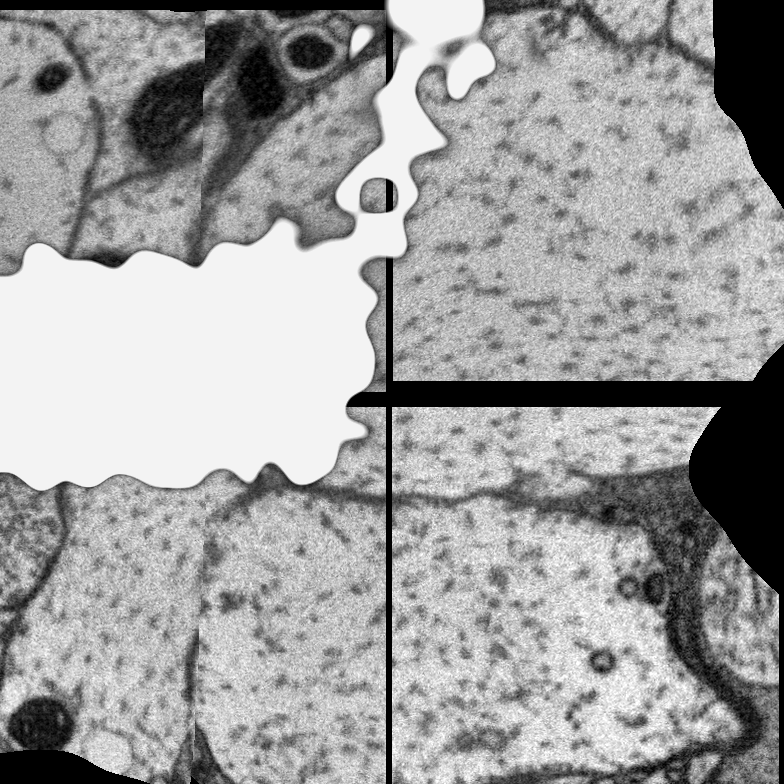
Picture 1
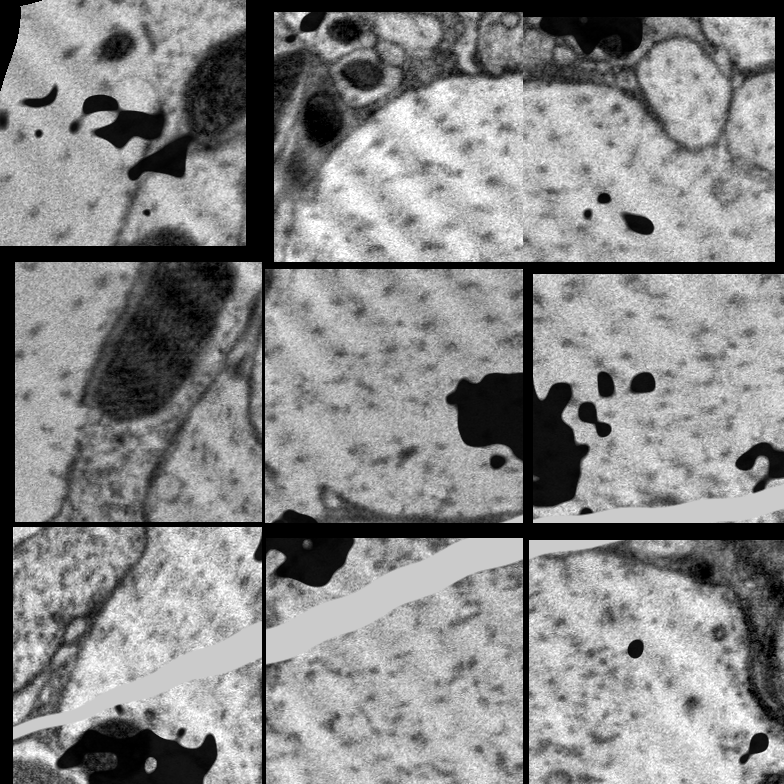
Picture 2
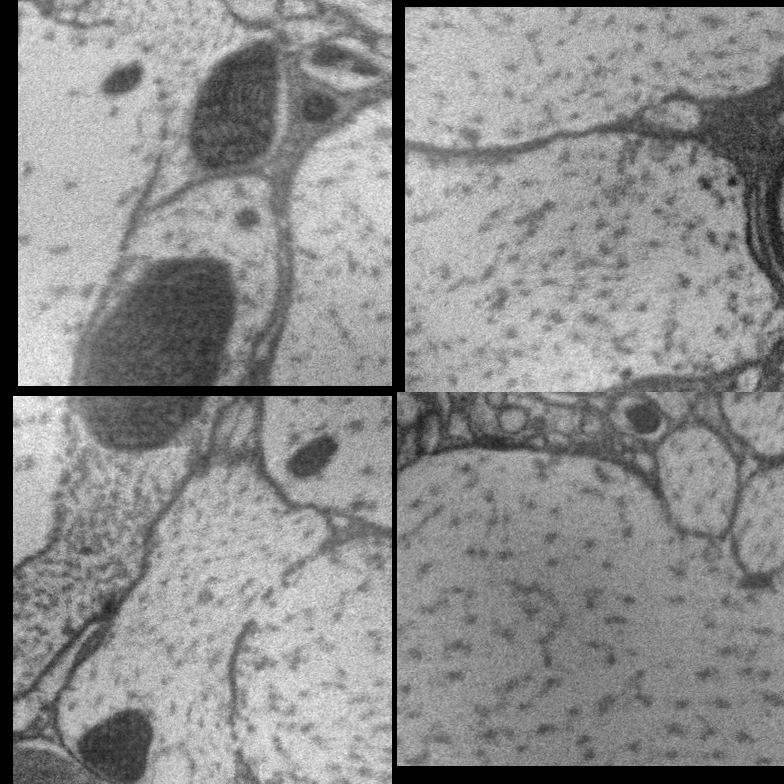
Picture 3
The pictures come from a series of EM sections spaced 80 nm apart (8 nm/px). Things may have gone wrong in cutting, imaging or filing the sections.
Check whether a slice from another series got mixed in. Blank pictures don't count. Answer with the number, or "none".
none

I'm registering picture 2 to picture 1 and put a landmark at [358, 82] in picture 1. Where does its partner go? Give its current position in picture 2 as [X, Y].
[421, 108]

